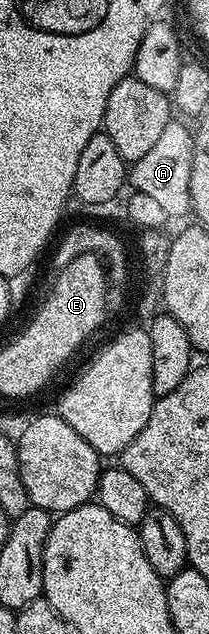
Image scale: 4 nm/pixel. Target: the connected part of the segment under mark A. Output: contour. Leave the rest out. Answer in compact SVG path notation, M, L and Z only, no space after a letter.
M171 120L167 128L163 128L159 140L147 151L143 160L132 163L127 178L132 189L136 192L147 192L163 208L163 212L170 218L177 218L180 214L189 214L189 185L193 171L193 134L177 120Z

